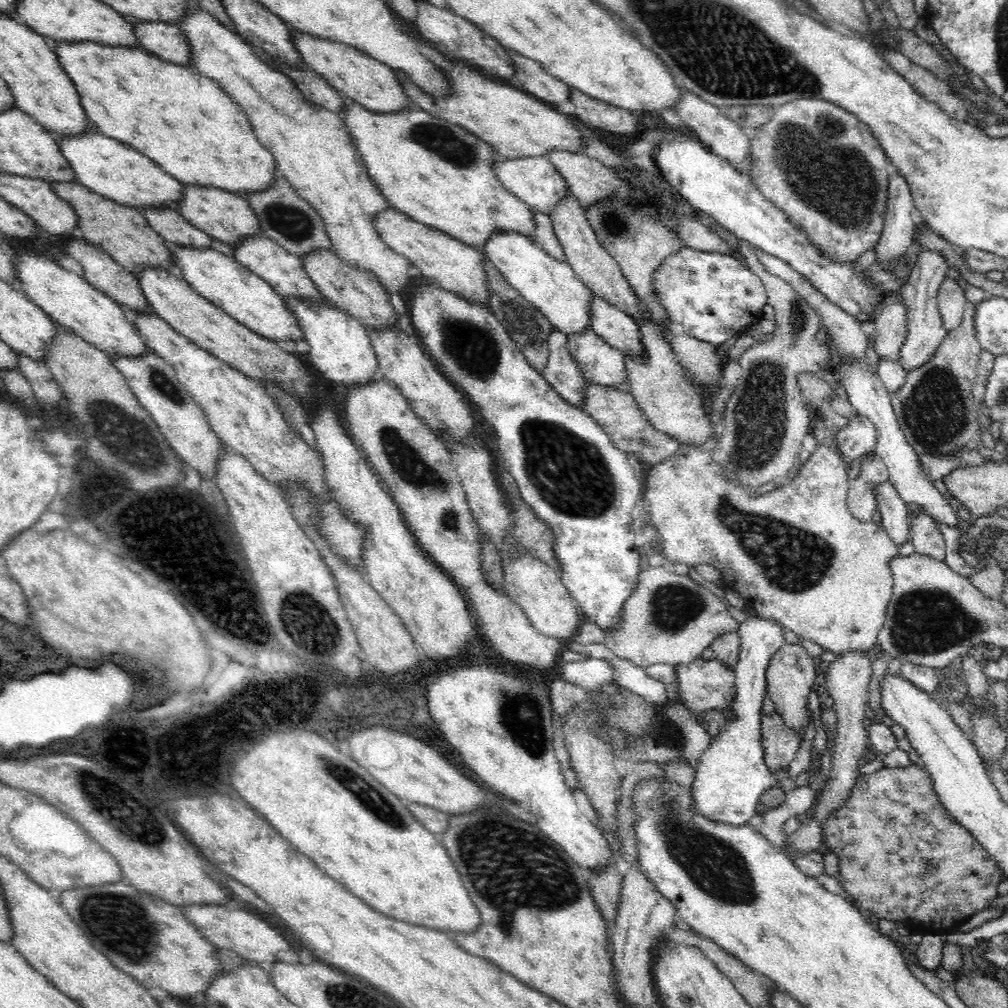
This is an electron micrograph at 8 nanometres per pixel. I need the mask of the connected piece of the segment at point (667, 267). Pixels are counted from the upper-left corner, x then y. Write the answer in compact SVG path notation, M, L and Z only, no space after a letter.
M683 246L656 270L654 295L668 313L669 322L686 334L713 345L721 345L732 336L748 334L750 325L762 320L762 308L768 302L761 278L743 265L742 260L720 252L704 252Z

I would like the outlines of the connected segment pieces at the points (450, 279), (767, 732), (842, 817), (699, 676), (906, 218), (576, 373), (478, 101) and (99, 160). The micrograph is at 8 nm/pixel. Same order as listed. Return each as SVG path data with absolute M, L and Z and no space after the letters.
M394 207L377 212L374 226L380 238L394 252L408 259L422 277L468 300L489 304L489 288L483 263L483 256L486 254L482 248L468 246L449 234L429 227L426 223L416 222Z
M778 711L773 716L761 712L761 735L764 760L772 774L778 776L778 770L786 770L788 764L796 758L804 729L792 729L784 723Z
M912 762L904 768L892 768L888 765L884 768L870 773L858 776L856 784L851 788L849 797L845 800L836 812L831 812L822 822L822 848L828 852L836 853L839 858L839 875L837 880L844 885L844 889L860 912L870 912L873 915L873 921L886 919L894 921L894 923L904 923L906 928L922 934L953 931L973 915L982 912L996 901L998 898L998 886L1002 883L1002 874L1000 865L994 857L972 836L969 830L966 830L958 823L951 814L944 808L939 801L938 795L935 793L932 779L929 778L927 770L922 769Z
M700 656L688 664L675 665L675 675L678 681L679 695L673 701L673 704L683 705L689 711L693 711L693 714L703 716L703 719L696 717L698 723L706 729L710 735L710 740L716 740L716 736L722 730L724 723L716 723L710 712L716 710L718 706L730 708L734 704L734 698L736 698L734 681L736 680L736 671L734 671L734 667L728 667L715 656L710 660Z
M889 163L887 169L889 176L887 210L882 234L875 247L876 259L872 265L872 269L874 270L886 270L892 260L900 258L910 248L914 235L915 224L914 218L912 218L912 212L917 209L914 203L914 197L910 194L910 185L908 185L908 181L900 175L900 172L898 172L898 169L894 165Z
M553 327L548 335L547 344L549 359L542 371L543 377L564 400L584 411L586 379L568 350L567 336Z
M454 61L452 68L443 70L449 80L451 93L437 97L420 89L402 71L395 70L395 73L405 95L409 98L409 104L432 113L432 116L465 128L508 159L546 156L552 149L583 152L581 132L572 121L566 115L550 109L540 99L521 90L514 83L508 86L494 82L470 70L468 65Z
M90 130L76 136L57 136L61 153L68 159L77 182L95 193L108 197L123 206L140 211L150 207L172 207L176 210L182 202L183 184L164 172L158 164L142 152L103 135L98 130Z

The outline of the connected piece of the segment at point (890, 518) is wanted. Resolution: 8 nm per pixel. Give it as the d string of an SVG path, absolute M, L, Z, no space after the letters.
M890 481L875 488L875 499L881 512L881 524L888 531L889 538L902 548L911 538L905 500Z

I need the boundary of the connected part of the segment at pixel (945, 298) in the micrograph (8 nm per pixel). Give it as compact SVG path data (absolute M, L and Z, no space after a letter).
M947 276L938 288L938 308L944 328L948 333L962 324L968 302L964 297L963 289L954 279Z

